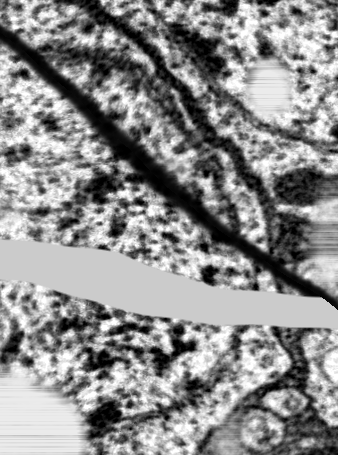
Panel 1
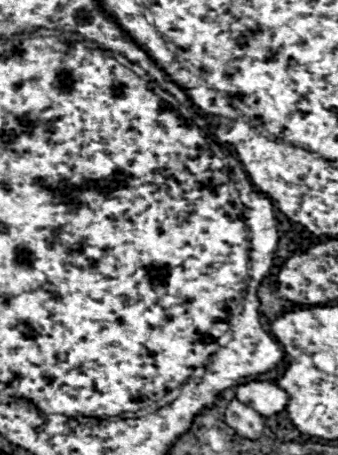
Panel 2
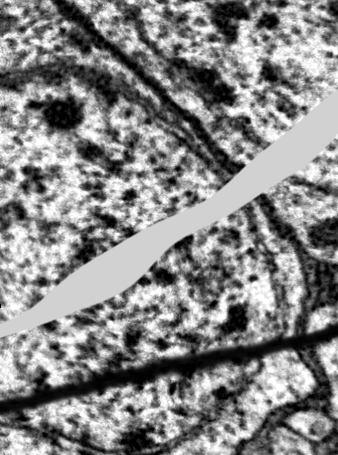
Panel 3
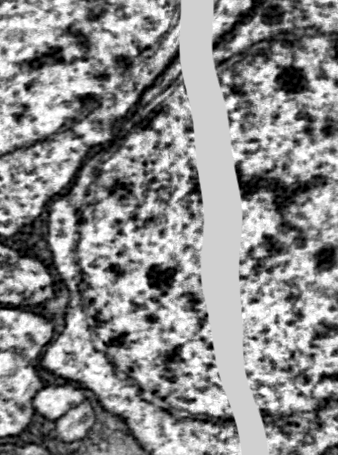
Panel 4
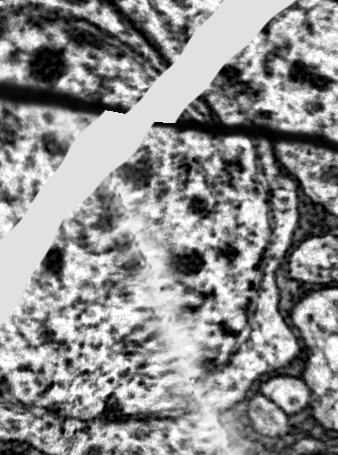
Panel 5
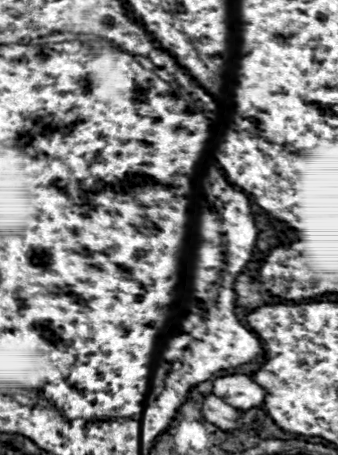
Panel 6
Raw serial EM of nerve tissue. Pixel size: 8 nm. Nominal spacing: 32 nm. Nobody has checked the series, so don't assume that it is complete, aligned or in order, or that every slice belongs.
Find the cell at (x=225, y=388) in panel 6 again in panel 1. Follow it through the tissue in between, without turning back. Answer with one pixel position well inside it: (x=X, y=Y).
(x=290, y=401)

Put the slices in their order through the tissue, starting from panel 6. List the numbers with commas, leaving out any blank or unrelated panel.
6, 2, 4, 5, 3, 1

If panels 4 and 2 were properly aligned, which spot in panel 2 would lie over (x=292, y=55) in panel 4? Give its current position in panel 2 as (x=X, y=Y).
(x=64, y=57)

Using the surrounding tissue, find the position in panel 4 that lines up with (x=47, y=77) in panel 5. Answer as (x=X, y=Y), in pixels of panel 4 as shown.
(x=293, y=92)

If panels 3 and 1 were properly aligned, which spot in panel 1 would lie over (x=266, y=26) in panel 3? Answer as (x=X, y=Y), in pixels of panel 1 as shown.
(x=267, y=4)

